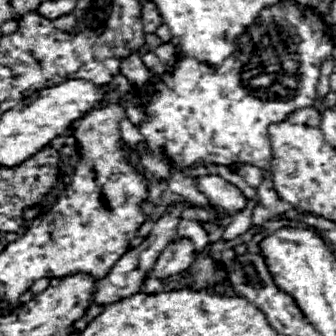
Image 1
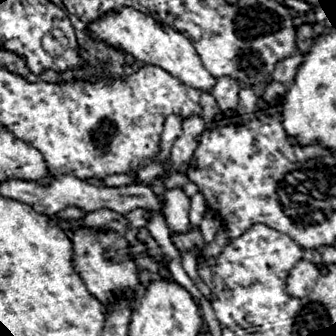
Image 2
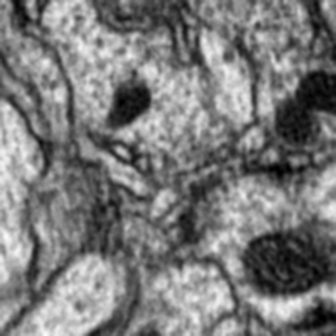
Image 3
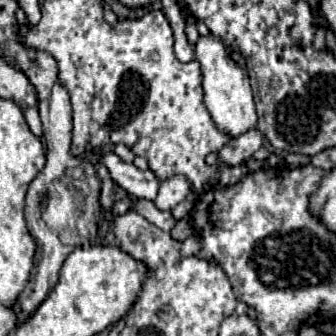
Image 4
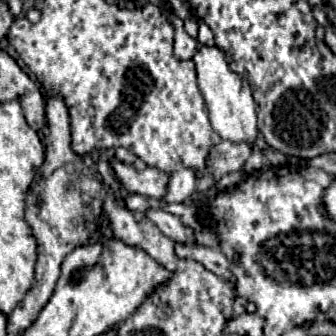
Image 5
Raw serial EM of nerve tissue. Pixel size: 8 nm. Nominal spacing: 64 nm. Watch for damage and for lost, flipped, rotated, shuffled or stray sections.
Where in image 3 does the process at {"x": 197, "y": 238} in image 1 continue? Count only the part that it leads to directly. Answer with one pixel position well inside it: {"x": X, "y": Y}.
{"x": 132, "y": 205}

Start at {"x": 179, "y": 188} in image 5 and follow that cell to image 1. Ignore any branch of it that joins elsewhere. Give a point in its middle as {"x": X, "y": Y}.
{"x": 216, "y": 188}

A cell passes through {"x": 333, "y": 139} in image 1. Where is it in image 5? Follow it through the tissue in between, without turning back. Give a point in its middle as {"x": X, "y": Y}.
{"x": 250, "y": 325}

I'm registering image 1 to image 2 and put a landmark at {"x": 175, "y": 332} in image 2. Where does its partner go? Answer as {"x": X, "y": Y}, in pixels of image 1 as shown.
{"x": 308, "y": 254}

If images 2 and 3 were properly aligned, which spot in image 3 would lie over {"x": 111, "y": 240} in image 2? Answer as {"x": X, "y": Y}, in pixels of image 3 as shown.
{"x": 81, "y": 197}

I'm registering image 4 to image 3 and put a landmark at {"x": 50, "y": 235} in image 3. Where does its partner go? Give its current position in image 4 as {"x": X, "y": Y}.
{"x": 50, "y": 235}

